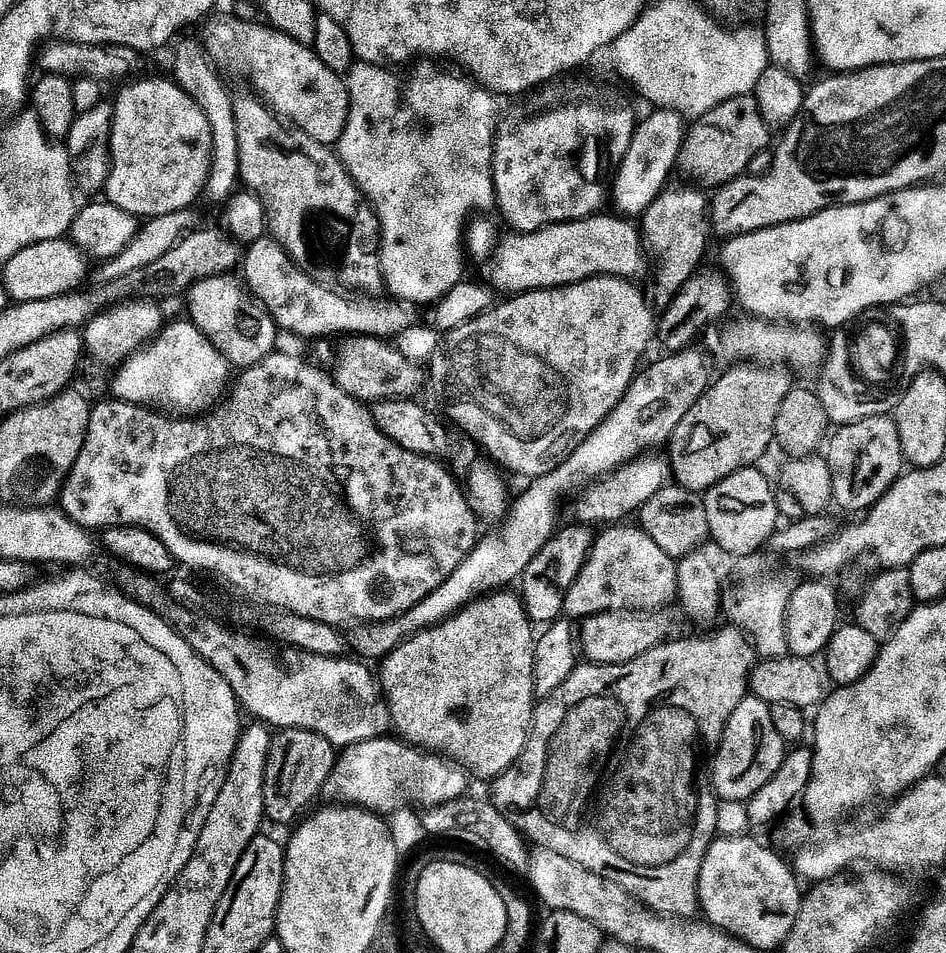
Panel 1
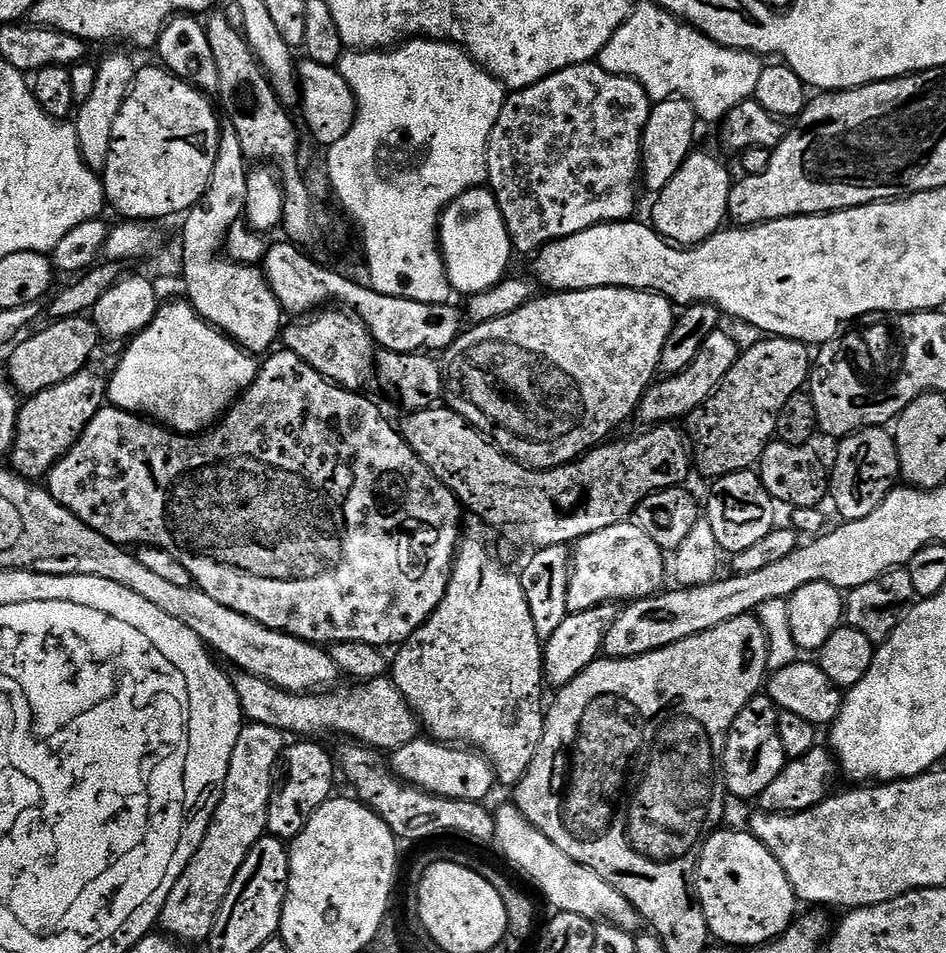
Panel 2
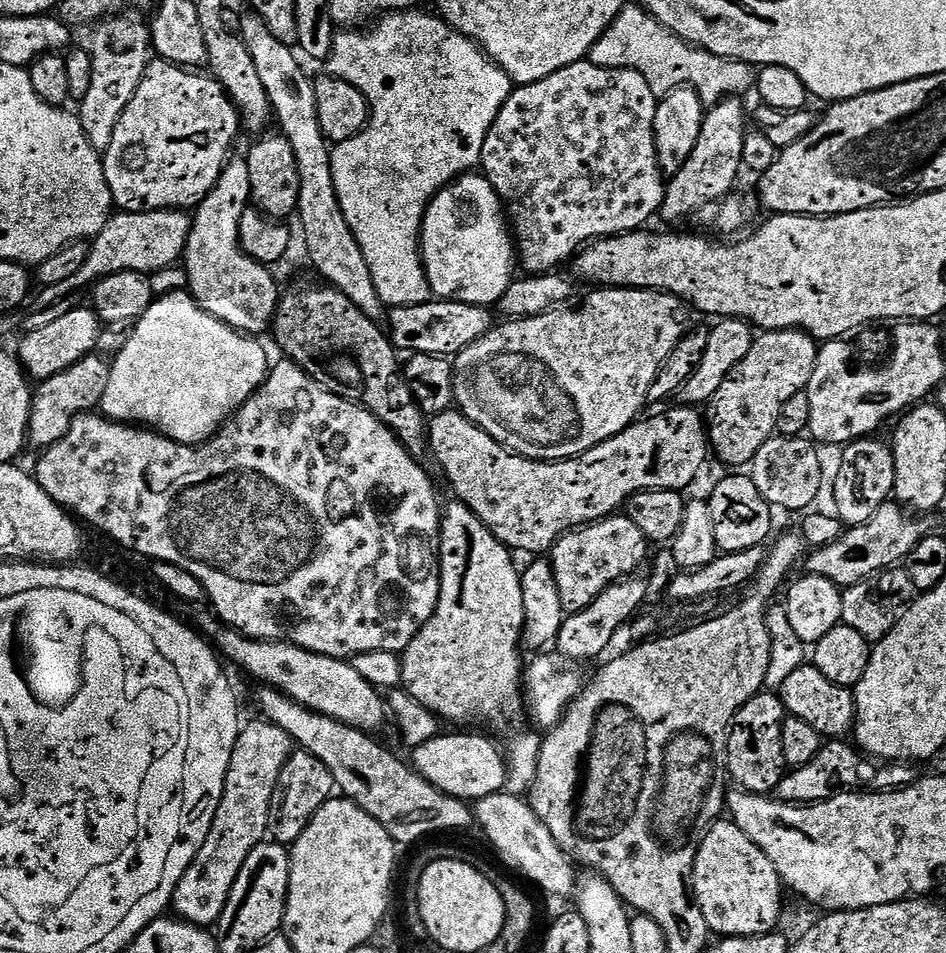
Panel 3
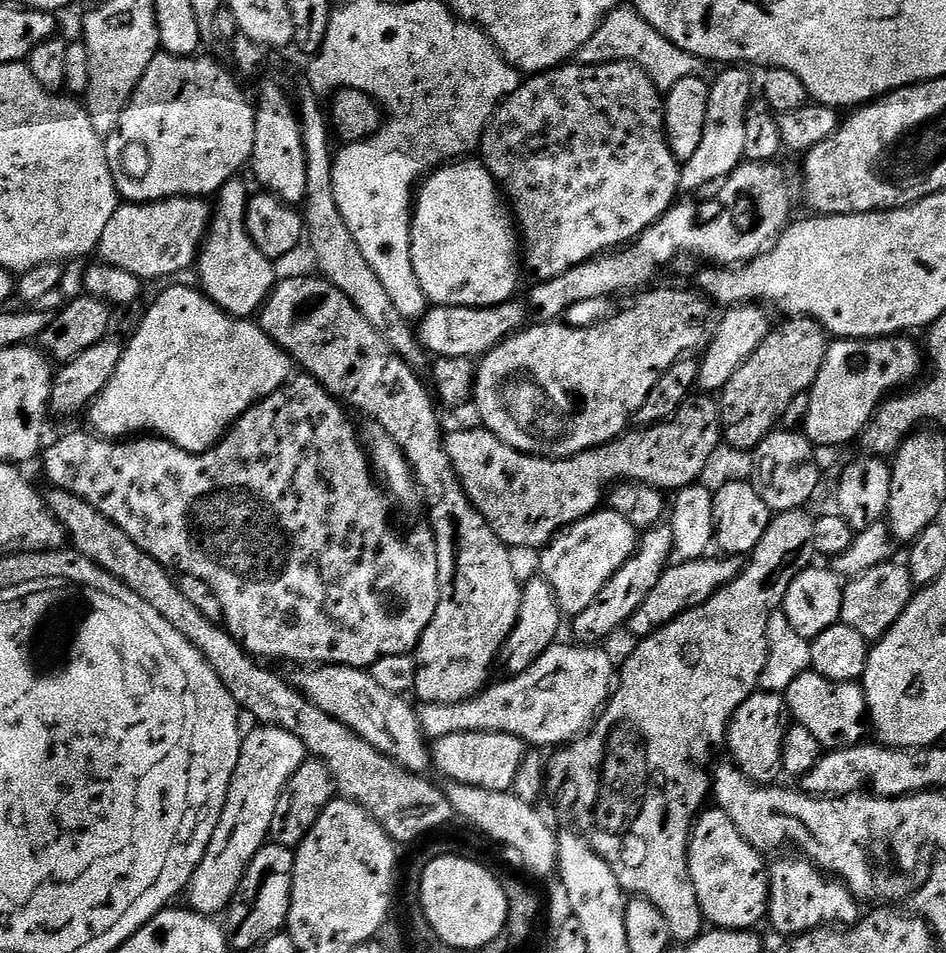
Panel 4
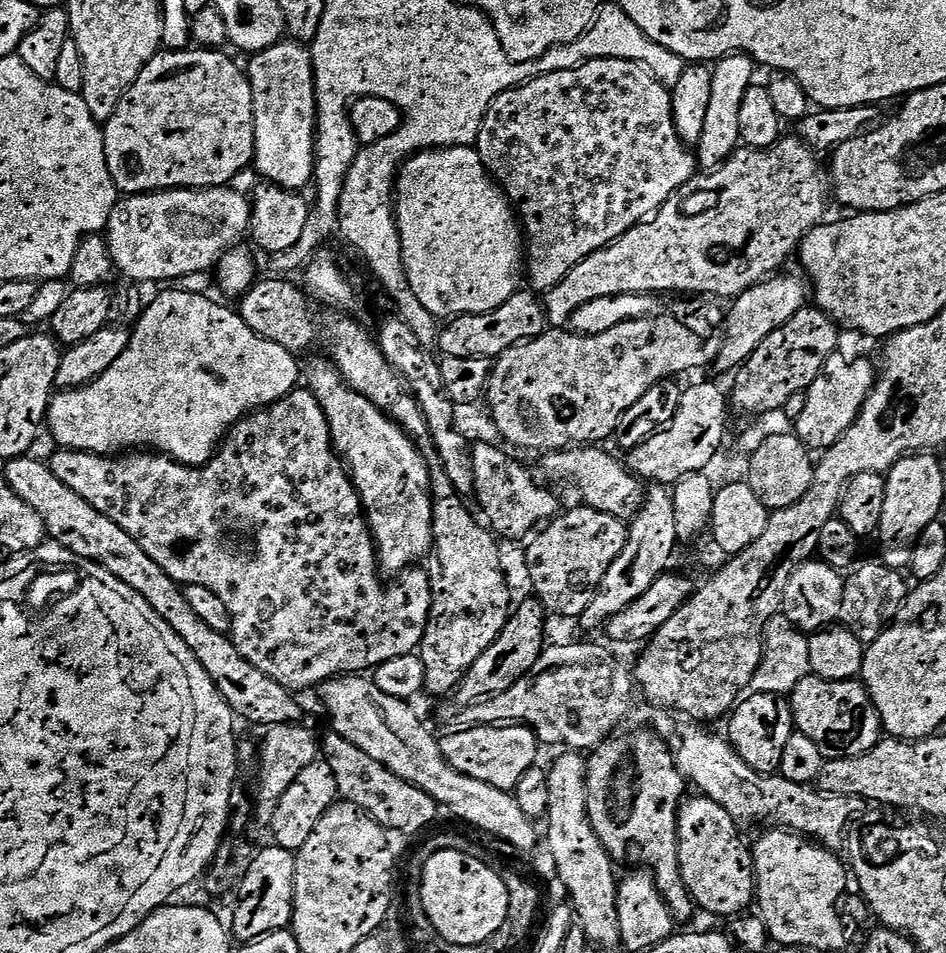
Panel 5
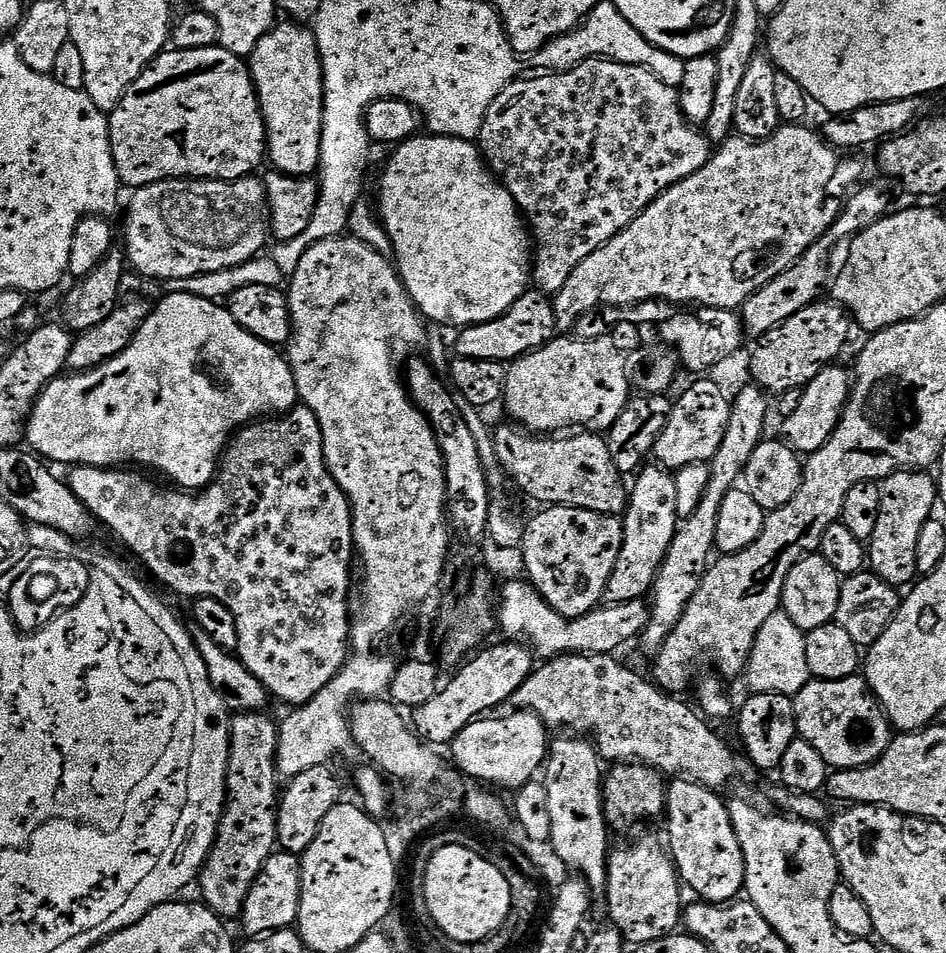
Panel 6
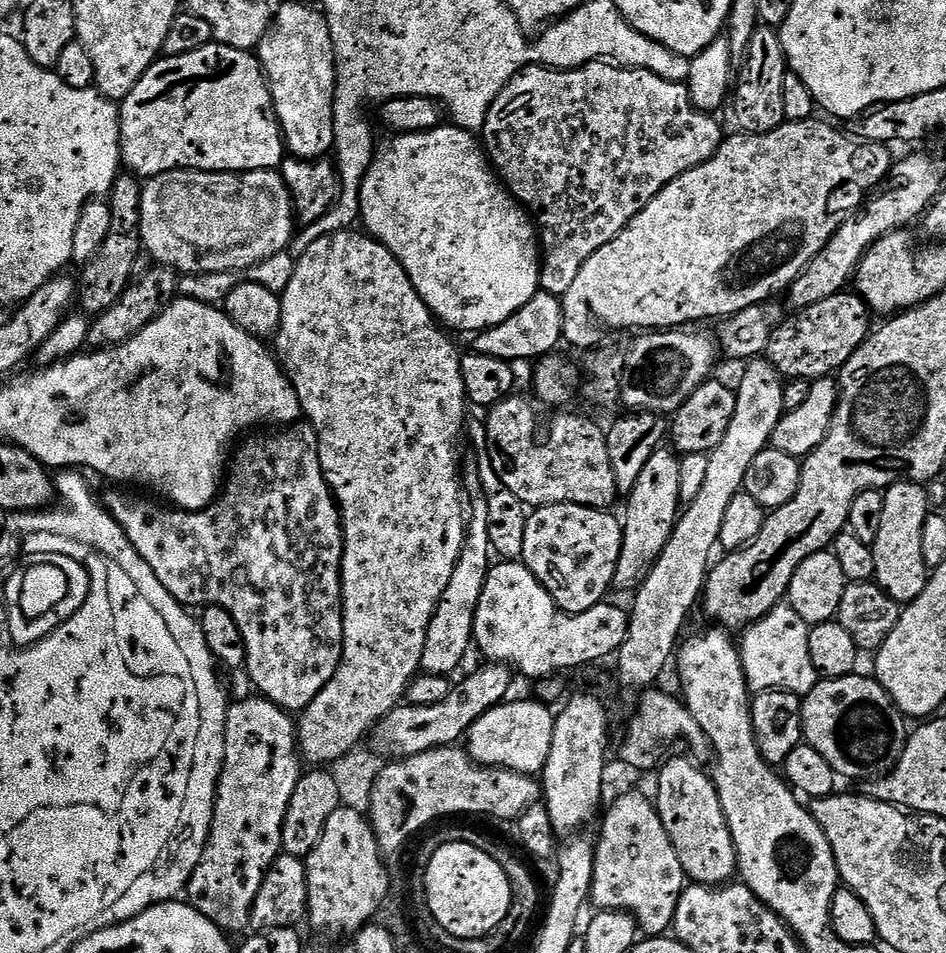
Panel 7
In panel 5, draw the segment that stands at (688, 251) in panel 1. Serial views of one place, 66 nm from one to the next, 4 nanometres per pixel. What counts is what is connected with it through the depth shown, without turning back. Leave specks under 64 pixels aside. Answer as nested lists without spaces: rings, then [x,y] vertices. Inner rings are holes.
[[[737,54],[723,56],[715,61],[710,82],[710,102],[706,109],[706,122],[702,125],[702,138],[694,151],[699,167],[704,170],[721,168],[728,159],[741,147],[742,134],[742,100],[746,98],[746,90],[750,90],[757,79],[758,65],[751,56]]]

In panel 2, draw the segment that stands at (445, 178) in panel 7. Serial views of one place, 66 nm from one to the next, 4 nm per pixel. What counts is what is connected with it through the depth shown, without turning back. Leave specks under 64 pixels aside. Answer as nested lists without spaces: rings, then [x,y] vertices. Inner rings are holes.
[[[481,186],[466,190],[455,202],[444,209],[440,217],[440,253],[444,256],[444,269],[448,281],[452,284],[453,293],[461,297],[477,296],[479,292],[490,290],[499,280],[509,275],[508,263],[514,257],[512,239],[508,233],[506,222],[502,218],[502,210],[498,206],[496,196],[487,187]]]

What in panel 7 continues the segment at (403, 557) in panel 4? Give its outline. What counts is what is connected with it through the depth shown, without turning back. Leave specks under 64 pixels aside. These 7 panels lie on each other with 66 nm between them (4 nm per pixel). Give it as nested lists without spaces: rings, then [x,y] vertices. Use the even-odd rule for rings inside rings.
[[[293,422],[279,430],[272,430],[269,436],[249,435],[243,441],[244,445],[231,457],[232,469],[228,472],[228,481],[223,481],[222,491],[208,508],[200,512],[186,512],[179,508],[163,506],[159,508],[152,500],[135,500],[132,496],[123,496],[120,492],[108,492],[102,496],[102,503],[107,508],[109,514],[122,526],[128,541],[138,550],[138,554],[154,570],[158,582],[166,586],[168,593],[185,606],[200,604],[207,606],[217,604],[222,606],[238,622],[240,636],[244,639],[246,646],[246,676],[251,680],[253,689],[263,699],[274,702],[279,708],[284,709],[289,714],[299,714],[318,698],[324,688],[334,678],[334,674],[342,659],[344,649],[344,600],[340,597],[340,563],[344,553],[344,527],[340,524],[340,509],[336,507],[336,497],[328,489],[328,483],[324,477],[324,471],[320,465],[320,455],[318,454],[318,438],[312,425],[307,422]]]

